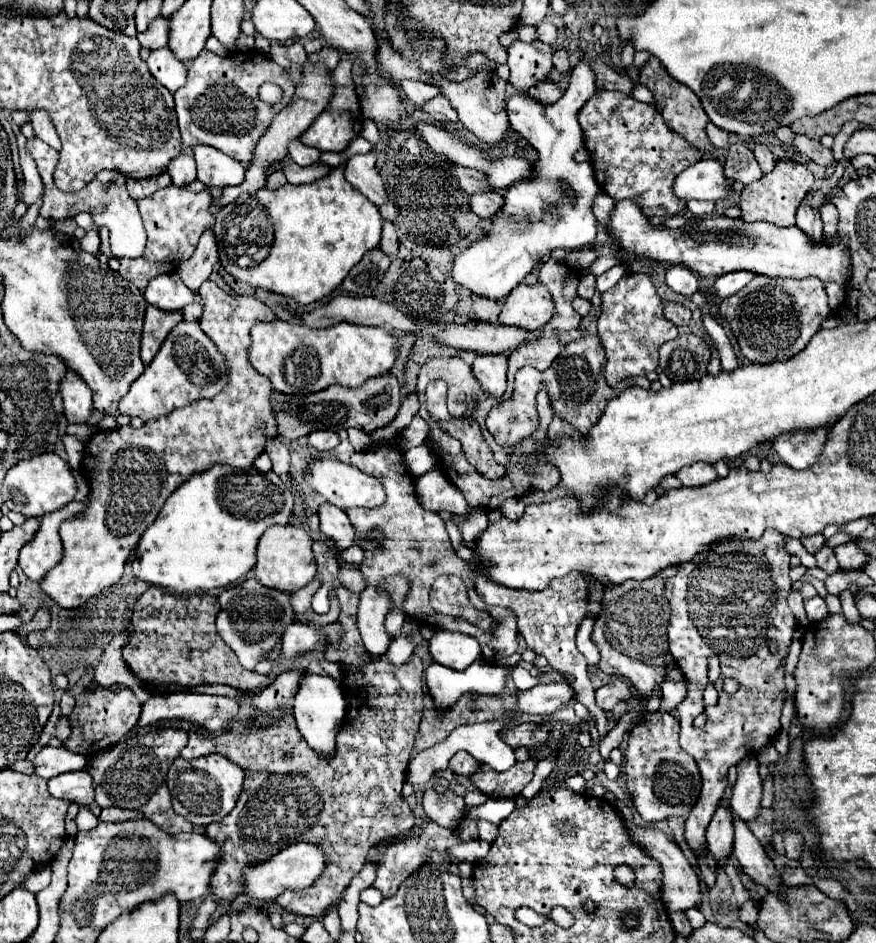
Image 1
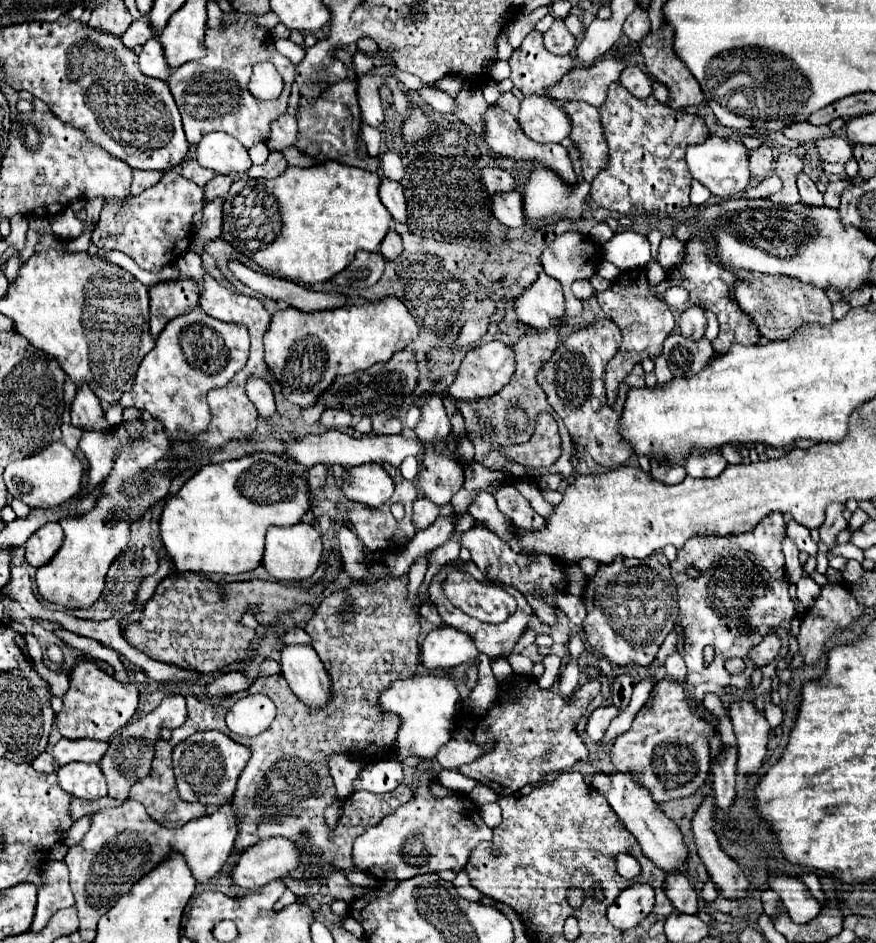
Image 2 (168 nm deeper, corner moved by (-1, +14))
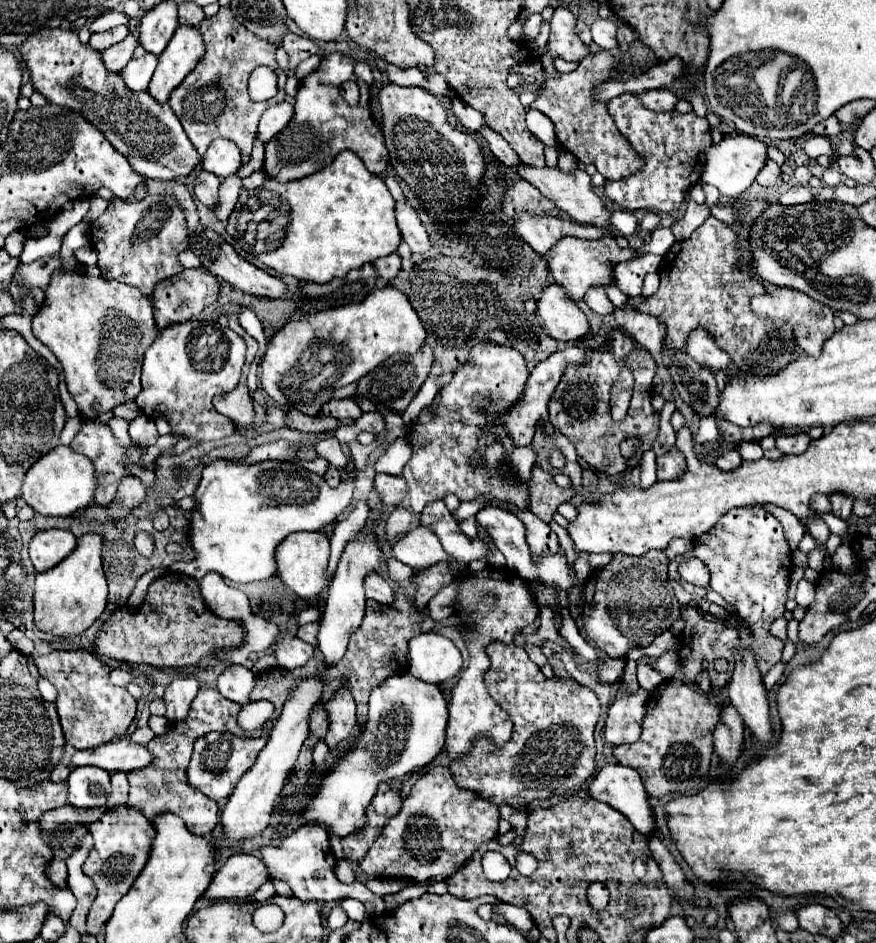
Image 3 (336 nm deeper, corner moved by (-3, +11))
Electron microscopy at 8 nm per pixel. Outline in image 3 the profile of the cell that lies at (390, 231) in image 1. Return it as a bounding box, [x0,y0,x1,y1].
[373,252,401,280]

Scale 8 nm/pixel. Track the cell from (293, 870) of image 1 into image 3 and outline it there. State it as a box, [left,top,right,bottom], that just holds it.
[207,854,269,898]

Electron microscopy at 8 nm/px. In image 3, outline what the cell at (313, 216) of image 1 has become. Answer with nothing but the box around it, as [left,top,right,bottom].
[225,150,401,284]

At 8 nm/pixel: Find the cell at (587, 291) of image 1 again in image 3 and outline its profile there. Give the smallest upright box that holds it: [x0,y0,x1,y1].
[605,284,627,306]

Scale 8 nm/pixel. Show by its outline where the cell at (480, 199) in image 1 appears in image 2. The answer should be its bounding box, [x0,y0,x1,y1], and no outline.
[493,191,525,229]

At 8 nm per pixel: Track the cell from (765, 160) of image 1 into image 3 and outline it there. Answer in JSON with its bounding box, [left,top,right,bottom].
[757,160,781,186]

